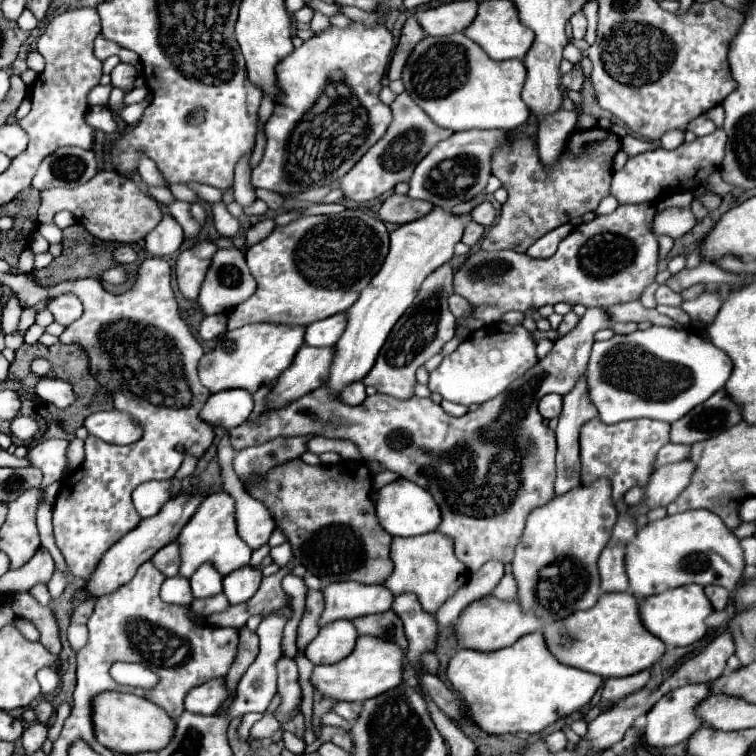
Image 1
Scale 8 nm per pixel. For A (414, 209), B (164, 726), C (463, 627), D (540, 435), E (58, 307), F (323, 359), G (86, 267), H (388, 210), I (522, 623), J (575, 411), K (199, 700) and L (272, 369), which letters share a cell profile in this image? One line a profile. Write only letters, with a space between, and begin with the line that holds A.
A H
B
C I
D
E
F
G
J
K
L

